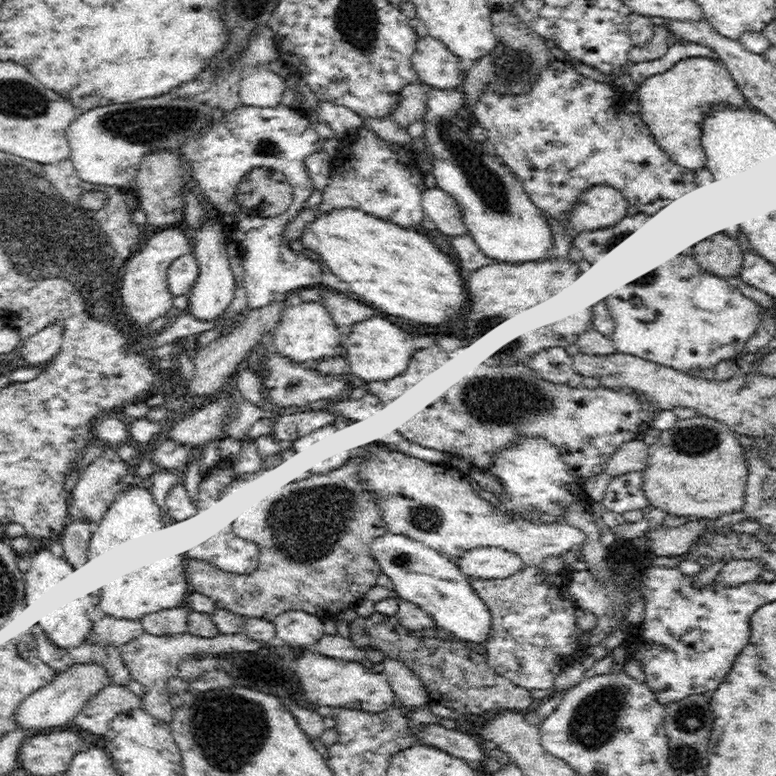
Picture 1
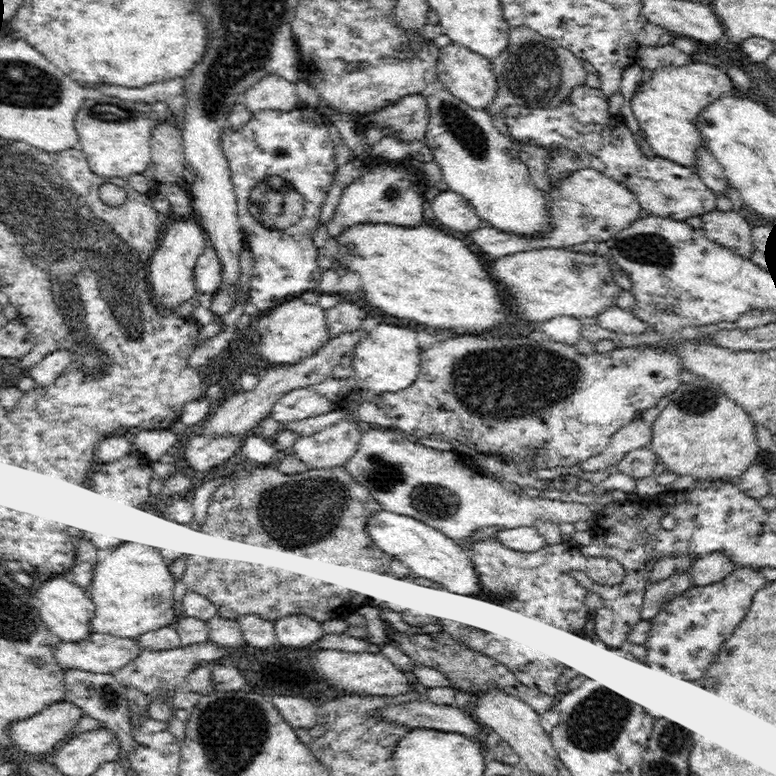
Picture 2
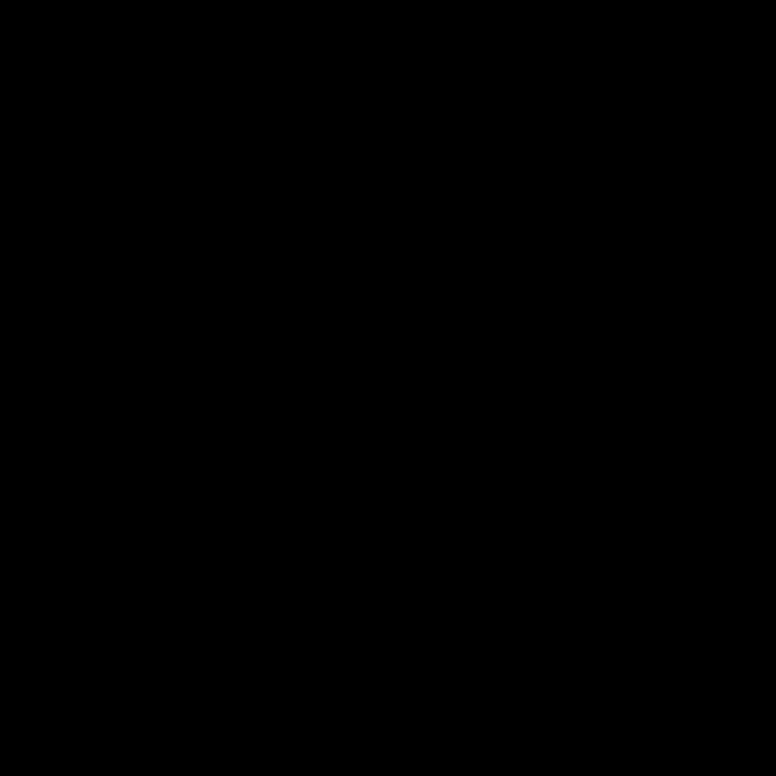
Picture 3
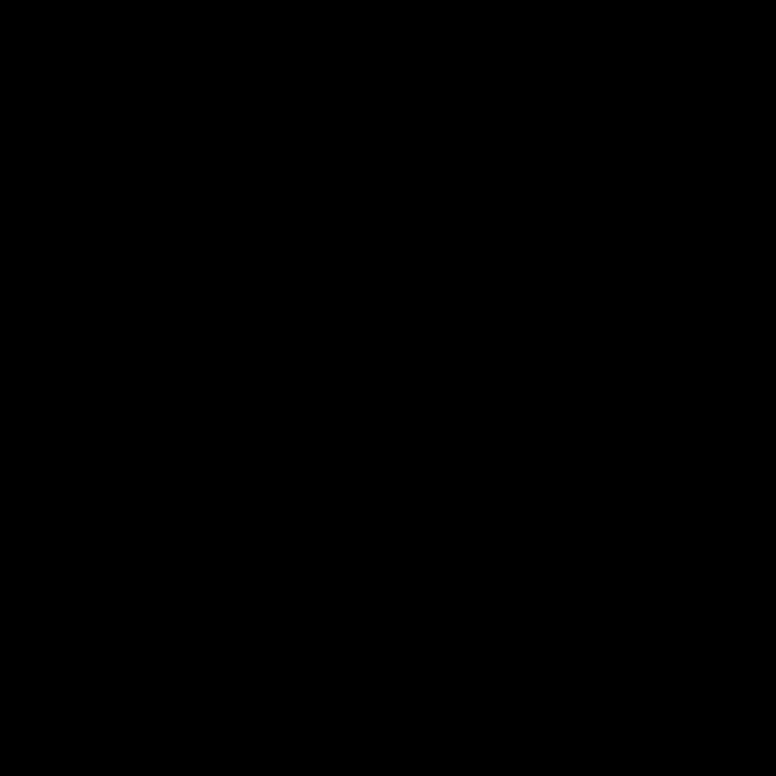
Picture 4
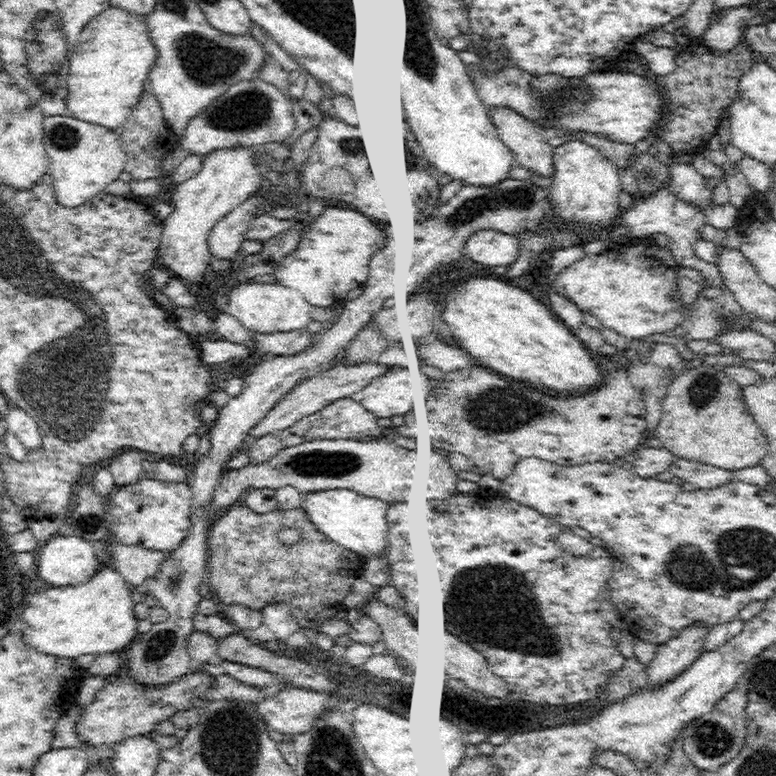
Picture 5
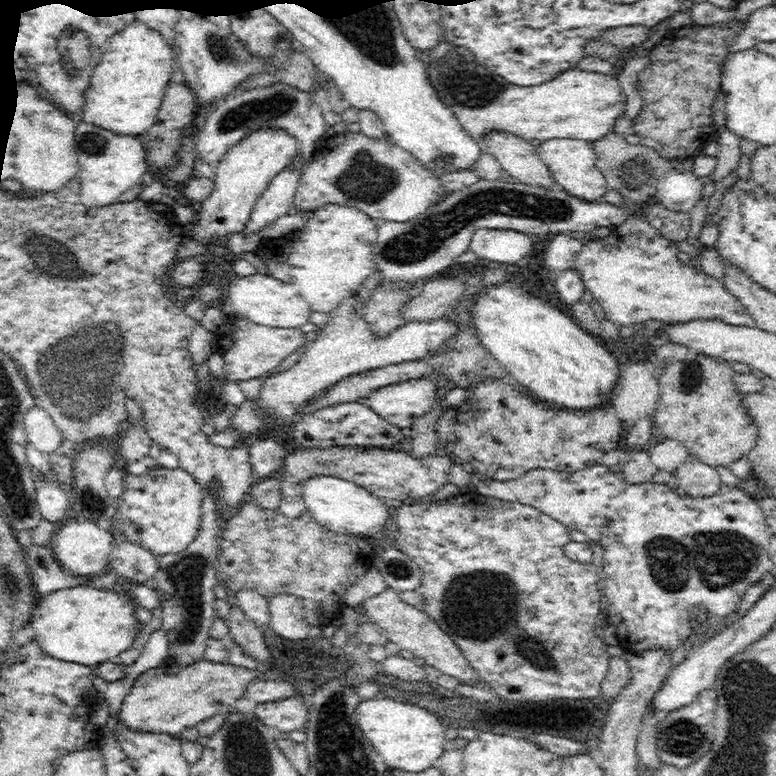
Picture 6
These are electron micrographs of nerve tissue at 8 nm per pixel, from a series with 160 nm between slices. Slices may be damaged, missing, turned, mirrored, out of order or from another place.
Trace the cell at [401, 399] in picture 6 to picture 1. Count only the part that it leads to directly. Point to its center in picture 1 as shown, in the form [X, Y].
[377, 350]

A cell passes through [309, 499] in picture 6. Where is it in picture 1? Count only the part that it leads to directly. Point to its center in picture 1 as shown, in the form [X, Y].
[423, 576]

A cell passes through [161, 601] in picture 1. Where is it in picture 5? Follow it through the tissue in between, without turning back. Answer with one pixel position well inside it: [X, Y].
[96, 616]

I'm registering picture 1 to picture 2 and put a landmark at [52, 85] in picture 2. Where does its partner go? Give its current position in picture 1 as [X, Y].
[48, 99]

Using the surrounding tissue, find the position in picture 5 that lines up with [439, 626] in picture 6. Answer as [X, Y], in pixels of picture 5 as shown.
[451, 625]

